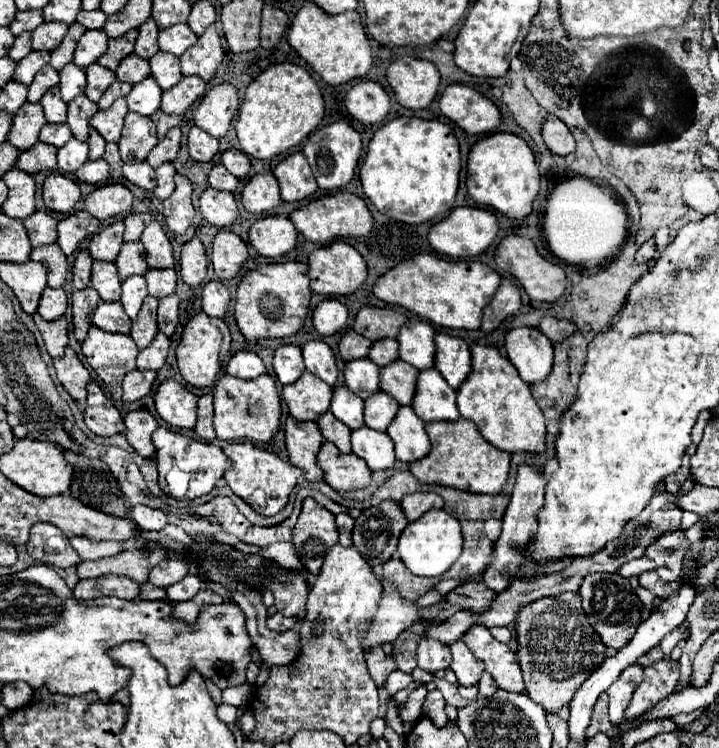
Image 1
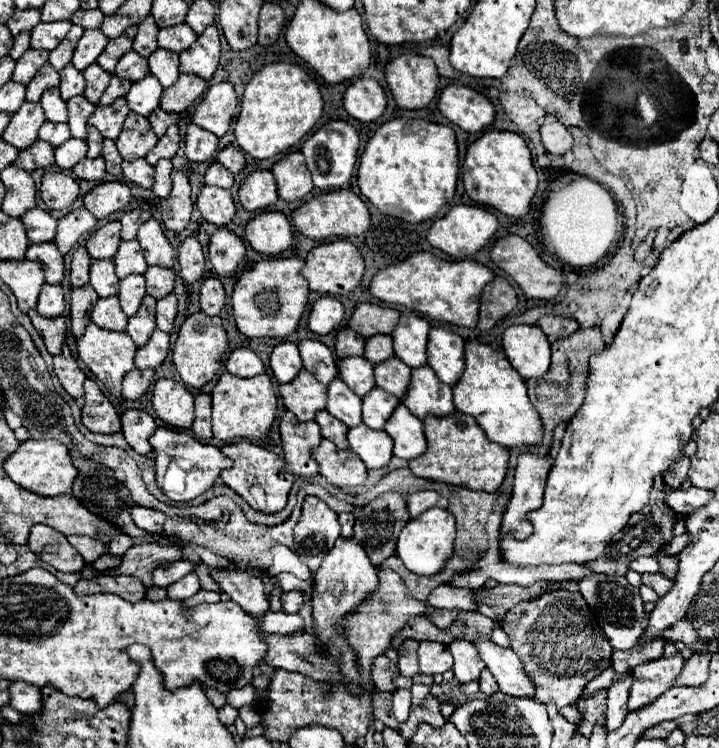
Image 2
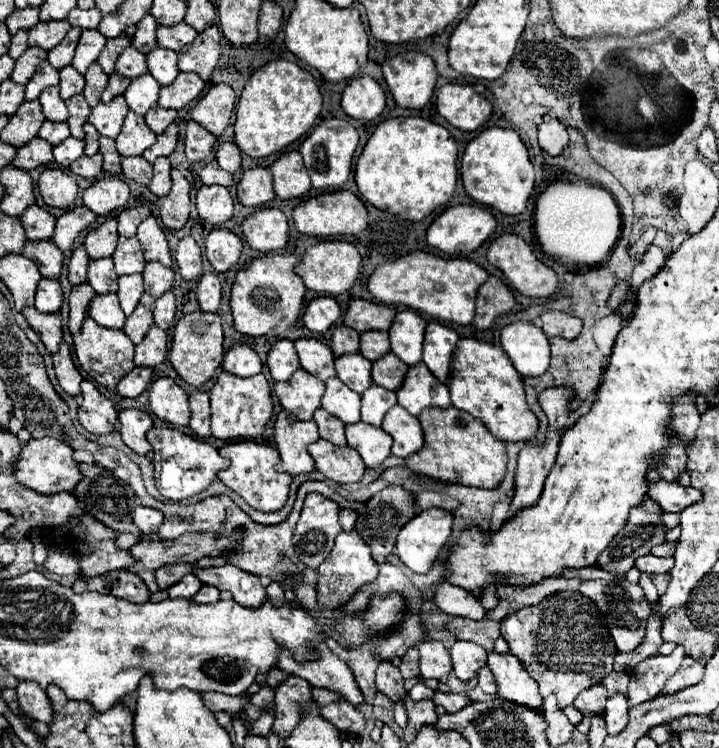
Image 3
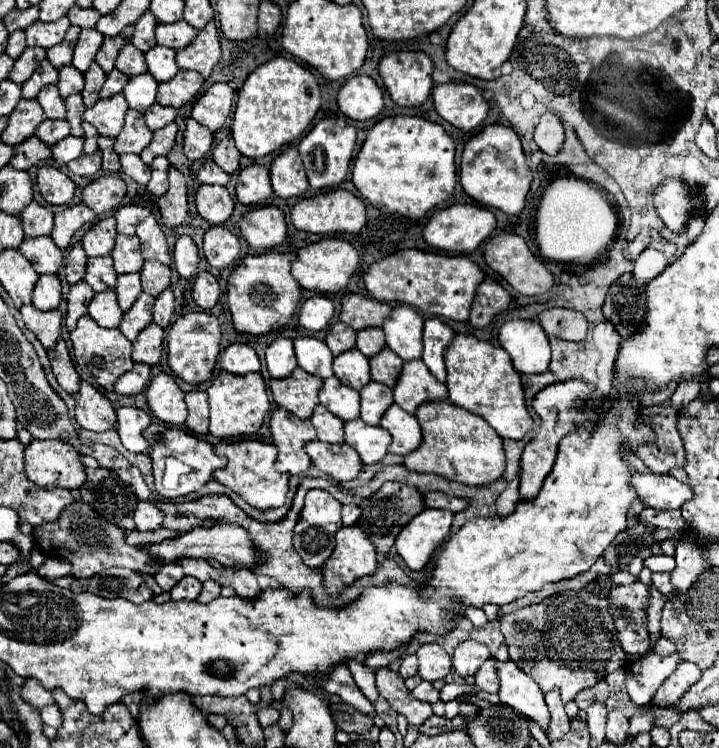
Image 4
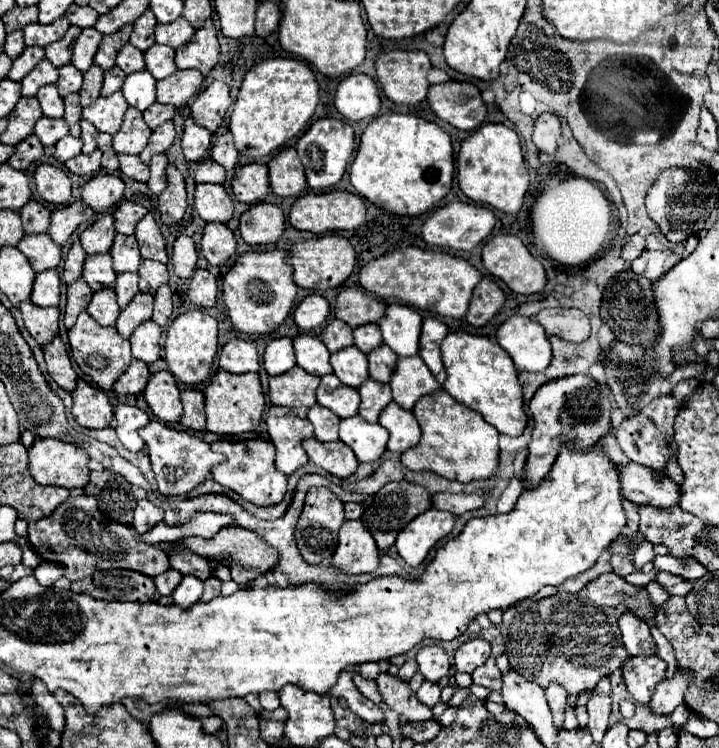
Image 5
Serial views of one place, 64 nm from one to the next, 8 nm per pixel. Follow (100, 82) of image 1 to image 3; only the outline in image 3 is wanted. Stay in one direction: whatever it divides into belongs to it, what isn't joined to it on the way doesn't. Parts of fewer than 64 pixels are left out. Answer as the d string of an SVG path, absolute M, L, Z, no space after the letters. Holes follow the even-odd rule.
M94 62L88 72L84 74L86 78L86 86L82 90L82 96L86 98L86 102L94 108L98 102L100 102L100 96L108 84L108 74L104 74L104 70Z

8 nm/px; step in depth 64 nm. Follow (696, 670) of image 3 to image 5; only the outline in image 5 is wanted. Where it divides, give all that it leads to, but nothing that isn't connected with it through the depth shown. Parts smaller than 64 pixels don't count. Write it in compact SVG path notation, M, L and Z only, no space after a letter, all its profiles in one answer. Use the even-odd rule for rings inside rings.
M676 672L672 680L662 680L654 694L652 700L648 702L648 708L652 714L670 714L678 704L684 702L684 692L688 688L690 678L686 678L682 672Z

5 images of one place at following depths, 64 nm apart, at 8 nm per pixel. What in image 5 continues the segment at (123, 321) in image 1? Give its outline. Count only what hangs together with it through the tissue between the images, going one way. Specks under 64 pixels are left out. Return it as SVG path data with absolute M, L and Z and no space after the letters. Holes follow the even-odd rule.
M102 288L98 292L94 292L92 302L88 304L86 312L102 326L114 326L116 324L116 316L120 312L120 306L116 304L116 296L112 288Z

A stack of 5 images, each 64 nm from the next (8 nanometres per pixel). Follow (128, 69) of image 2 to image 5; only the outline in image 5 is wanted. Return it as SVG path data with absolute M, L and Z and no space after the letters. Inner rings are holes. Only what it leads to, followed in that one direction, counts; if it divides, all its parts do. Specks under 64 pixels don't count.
M124 44L116 56L116 66L120 66L126 74L140 72L144 70L144 56L140 50L136 50L136 46Z

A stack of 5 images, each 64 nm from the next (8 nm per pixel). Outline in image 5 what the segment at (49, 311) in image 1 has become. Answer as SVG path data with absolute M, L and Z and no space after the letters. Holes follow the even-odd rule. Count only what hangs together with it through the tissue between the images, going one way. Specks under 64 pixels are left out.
M54 268L36 274L30 300L34 304L38 304L38 306L44 306L44 308L46 306L58 306L58 300L60 300L60 276L58 276L58 272Z

